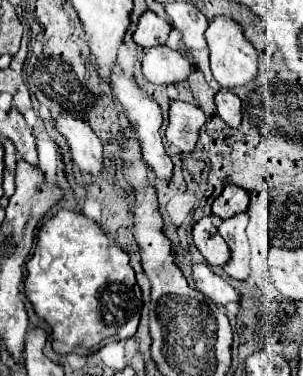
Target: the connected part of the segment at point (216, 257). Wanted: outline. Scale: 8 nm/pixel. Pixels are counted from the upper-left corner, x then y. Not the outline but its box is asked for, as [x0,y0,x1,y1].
[192,216,230,266]

